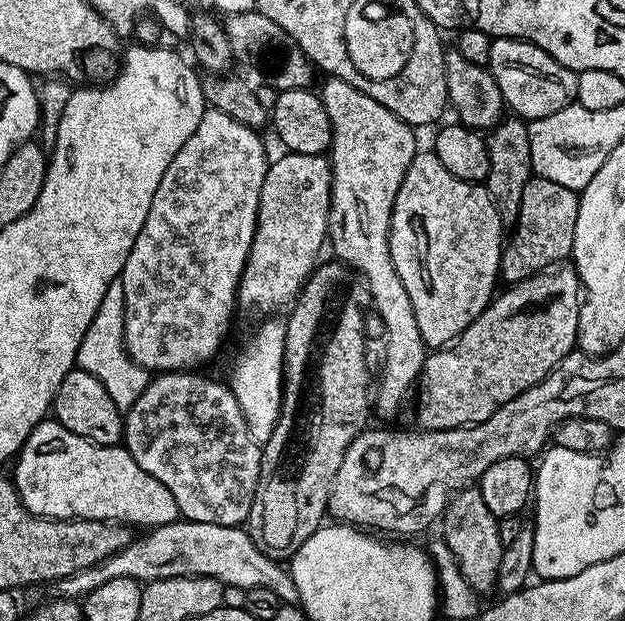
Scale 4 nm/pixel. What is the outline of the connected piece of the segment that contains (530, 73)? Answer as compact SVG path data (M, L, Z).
M494 39L488 70L500 89L503 104L523 120L548 117L548 113L556 113L556 109L564 109L576 100L578 72L560 65L544 49L525 39Z

